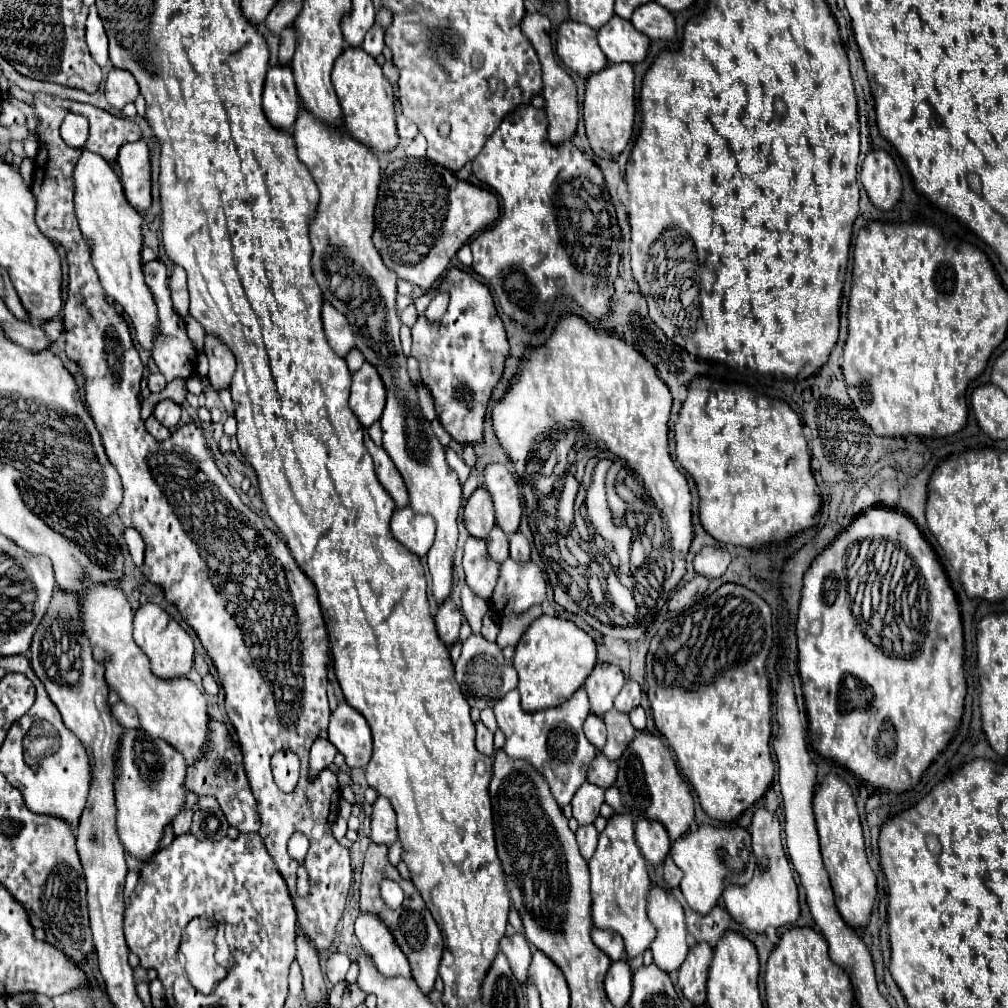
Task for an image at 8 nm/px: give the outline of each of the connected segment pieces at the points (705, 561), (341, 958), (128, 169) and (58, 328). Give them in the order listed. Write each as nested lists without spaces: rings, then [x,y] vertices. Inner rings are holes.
[[[703,547],[701,553],[693,561],[693,567],[699,575],[715,579],[725,573],[729,563],[731,563],[729,551],[725,551],[721,547]]]
[[[331,953],[327,959],[327,977],[333,985],[345,981],[347,969],[351,965],[351,959],[347,953]]]
[[[143,139],[125,143],[117,155],[117,167],[121,171],[121,185],[125,199],[137,211],[151,205],[151,163],[149,149]]]
[[[49,319],[49,321],[43,321],[43,323],[41,323],[41,327],[43,327],[45,335],[47,335],[51,341],[59,339],[59,335],[61,335],[61,331],[63,331],[63,325],[61,325],[61,321],[59,321],[59,319]]]

